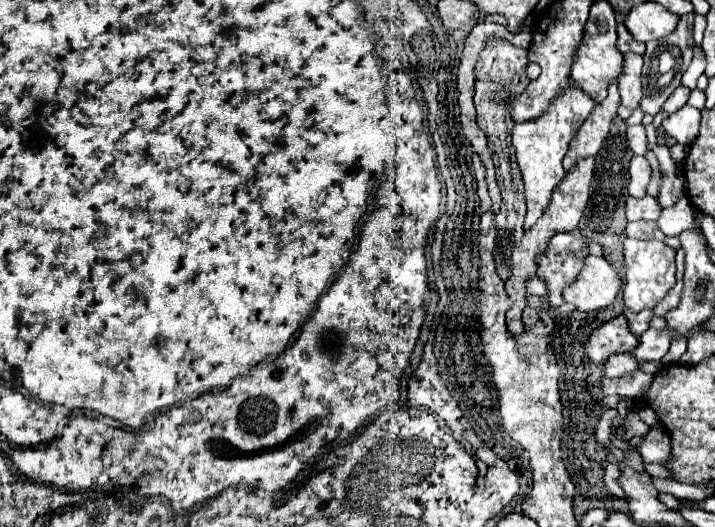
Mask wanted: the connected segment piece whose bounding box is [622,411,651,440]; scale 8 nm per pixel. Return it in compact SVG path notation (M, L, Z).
M629 411L626 418L625 434L623 440L630 440L635 436L642 436L650 431L650 427L644 424L639 414L634 411Z

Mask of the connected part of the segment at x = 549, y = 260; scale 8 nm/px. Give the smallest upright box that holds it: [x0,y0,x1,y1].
[536,232,588,308]

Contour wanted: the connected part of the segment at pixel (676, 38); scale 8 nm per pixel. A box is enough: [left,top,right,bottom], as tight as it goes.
[640,16,694,116]

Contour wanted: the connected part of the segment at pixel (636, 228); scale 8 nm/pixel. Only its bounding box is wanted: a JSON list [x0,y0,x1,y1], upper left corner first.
[626,220,664,240]

